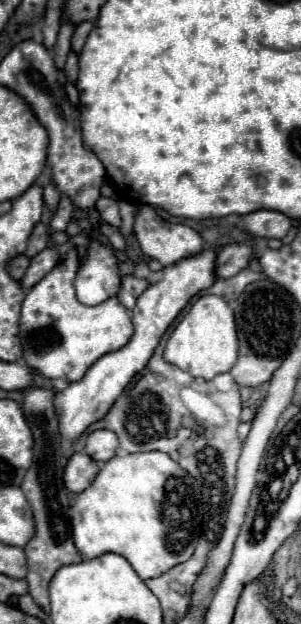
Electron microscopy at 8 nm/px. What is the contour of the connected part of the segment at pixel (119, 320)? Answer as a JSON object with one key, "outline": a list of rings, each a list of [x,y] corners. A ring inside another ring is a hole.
{"outline":[[[73,248],[41,282],[27,292],[21,306],[23,360],[45,378],[77,382],[95,360],[123,348],[133,334],[131,316],[117,296],[111,296],[97,306],[79,304],[73,286],[77,270],[79,254]]]}

